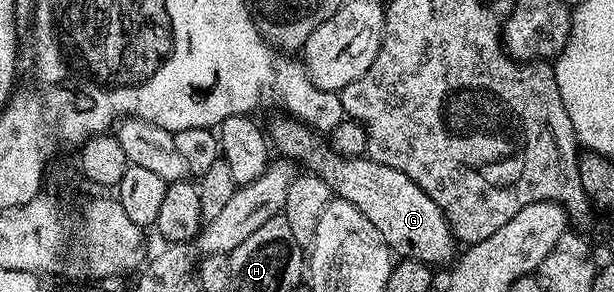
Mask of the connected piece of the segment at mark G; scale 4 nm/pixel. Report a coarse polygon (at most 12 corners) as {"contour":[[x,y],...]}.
{"contour":[[279,116],[280,158],[320,177],[381,231],[396,258],[456,256],[446,215],[409,175],[342,157]]}

